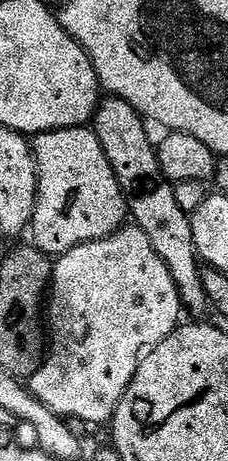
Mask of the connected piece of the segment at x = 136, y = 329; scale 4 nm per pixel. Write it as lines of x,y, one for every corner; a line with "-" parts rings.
124,225
109,237
98,239
92,243
82,243
73,249
69,249
63,255
58,256
53,263
49,298
45,303
45,323
49,328
49,354
44,358
35,375
30,378
29,389
44,405
53,409
53,413
62,415
68,421
80,419
83,423
110,424
111,420
115,418
117,405
125,397
125,393
137,373
139,360
151,348
161,345
161,341
168,339
175,332
176,327
180,326
179,311
181,312
181,304
173,277
169,273
165,261
161,261
161,257
157,257
157,249
153,249
153,245
149,245
149,237
145,237
141,228
134,225

